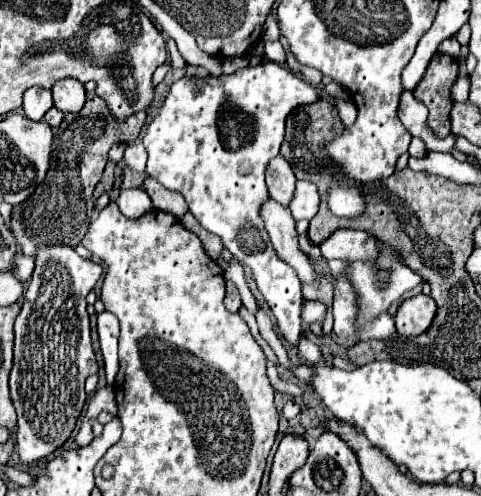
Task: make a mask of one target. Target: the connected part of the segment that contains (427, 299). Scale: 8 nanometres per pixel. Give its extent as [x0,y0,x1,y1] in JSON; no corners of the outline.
[395,294,437,336]

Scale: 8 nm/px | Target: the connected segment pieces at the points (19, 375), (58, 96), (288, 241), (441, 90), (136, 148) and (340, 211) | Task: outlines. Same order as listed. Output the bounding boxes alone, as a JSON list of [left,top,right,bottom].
[[9,246,101,464],[51,78,85,112],[263,200,319,288],[413,54,459,138],[123,143,147,172],[329,184,365,218]]

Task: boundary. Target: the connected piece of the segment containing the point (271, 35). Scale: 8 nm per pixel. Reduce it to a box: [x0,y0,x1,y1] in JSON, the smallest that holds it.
[263,14,281,40]

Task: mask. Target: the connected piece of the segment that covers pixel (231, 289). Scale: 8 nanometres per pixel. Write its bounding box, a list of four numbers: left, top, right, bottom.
[225,282,241,312]

